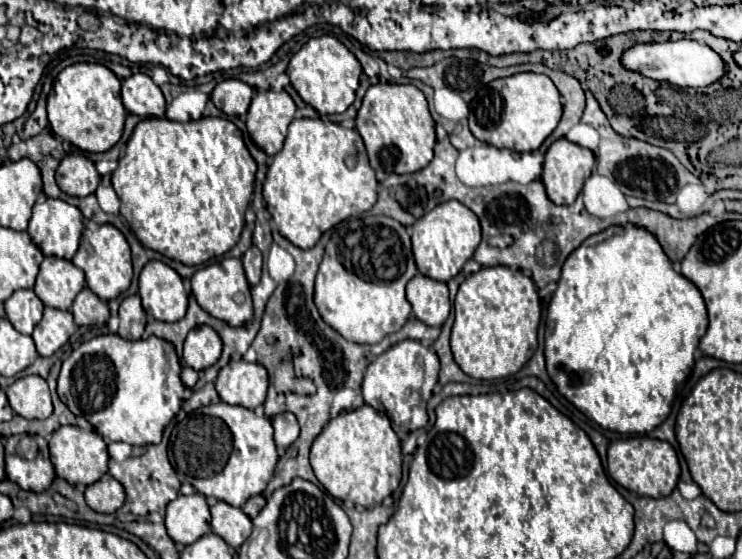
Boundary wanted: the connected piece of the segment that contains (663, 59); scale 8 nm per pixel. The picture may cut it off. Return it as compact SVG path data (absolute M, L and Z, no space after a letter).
M680 39L664 43L636 43L622 51L622 67L654 81L666 81L676 87L706 87L724 75L724 63L716 51L698 41Z

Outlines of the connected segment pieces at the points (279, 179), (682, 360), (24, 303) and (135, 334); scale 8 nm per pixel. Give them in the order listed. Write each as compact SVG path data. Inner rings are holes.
M294 119L288 127L284 149L272 159L264 181L264 201L278 231L300 249L310 249L324 231L348 217L356 217L376 203L378 181L374 169L368 165L362 137L354 129L344 129L338 123L322 119Z
M634 225L608 227L606 231L588 237L578 249L570 253L570 257L562 265L562 277L558 281L558 289L550 299L548 317L546 317L546 343L544 343L546 369L550 379L556 383L558 391L584 415L594 419L602 429L618 433L650 433L668 417L672 399L676 395L676 387L686 379L686 375L694 367L694 351L698 347L698 341L706 333L706 327L708 327L708 315L700 291L696 289L696 285L692 285L692 281L688 281L684 275L672 269L672 263L668 261L666 253L660 249L656 237L652 237L652 233L648 233L646 229L636 229Z
M20 289L8 301L4 301L4 309L6 319L14 325L14 329L24 335L30 335L36 323L42 319L44 305L32 289Z
M138 295L126 297L126 299L120 303L118 317L120 317L118 335L120 335L122 339L136 341L136 339L142 337L144 327L146 327L146 313L144 313L144 309L142 309L142 303L140 303L140 297L138 297Z

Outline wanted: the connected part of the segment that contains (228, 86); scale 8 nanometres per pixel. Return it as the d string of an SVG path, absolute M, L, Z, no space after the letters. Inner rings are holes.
M224 79L214 87L210 99L222 113L244 117L250 107L252 95L254 95L254 89L250 85L238 79Z

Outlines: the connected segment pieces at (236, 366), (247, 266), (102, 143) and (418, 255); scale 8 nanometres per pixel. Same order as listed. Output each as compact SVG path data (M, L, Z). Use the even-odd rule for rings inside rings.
M232 361L220 369L216 391L228 405L256 409L266 401L268 371L260 363Z
M252 245L244 255L242 255L242 263L244 263L244 271L248 277L250 285L256 285L260 281L260 271L262 271L262 253L256 245Z
M74 63L58 73L48 95L48 121L56 135L88 153L104 153L114 147L124 129L126 109L120 97L120 79L104 65Z
M460 201L440 203L412 225L412 251L416 267L422 275L436 281L450 281L452 277L456 277L464 263L474 255L478 243L480 243L478 217Z

